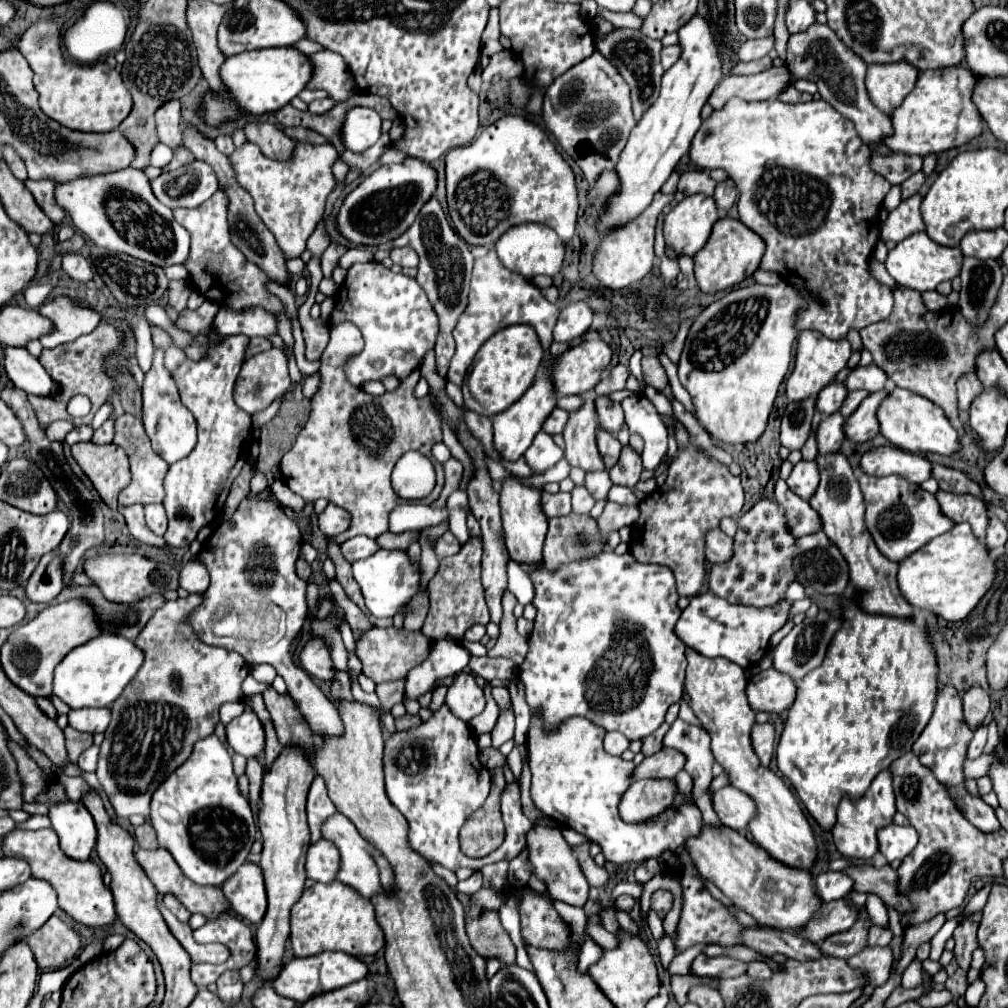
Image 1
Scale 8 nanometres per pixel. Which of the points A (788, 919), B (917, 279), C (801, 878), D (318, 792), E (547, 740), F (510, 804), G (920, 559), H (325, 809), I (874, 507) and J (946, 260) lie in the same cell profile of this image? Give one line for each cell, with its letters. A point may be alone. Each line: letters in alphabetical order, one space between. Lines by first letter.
A C
B J
D H
E
F
G
I

